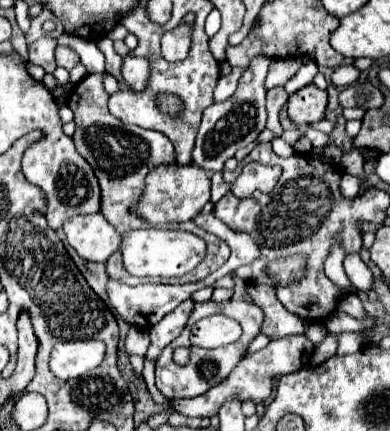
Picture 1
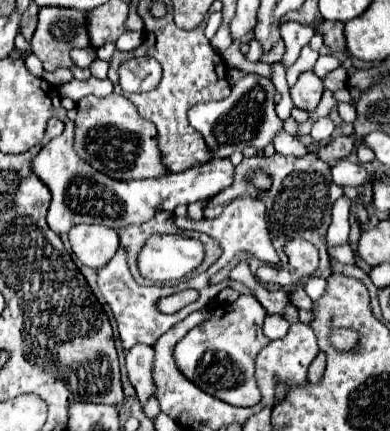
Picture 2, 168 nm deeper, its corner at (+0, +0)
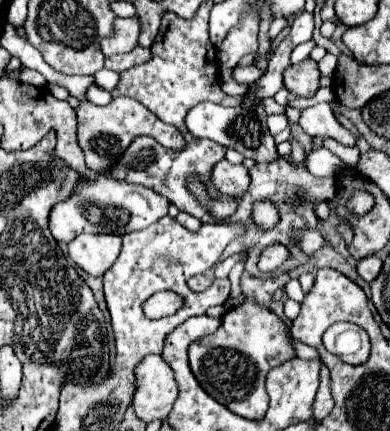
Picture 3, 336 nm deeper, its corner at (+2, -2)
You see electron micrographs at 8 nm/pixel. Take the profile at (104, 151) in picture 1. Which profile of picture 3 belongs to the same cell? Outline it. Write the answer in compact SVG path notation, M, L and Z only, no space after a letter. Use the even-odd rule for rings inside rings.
M113 98L107 106L81 102L77 108L77 118L79 118L77 140L79 140L79 146L83 148L87 168L95 170L95 172L105 172L123 154L123 148L127 148L141 134L155 138L159 144L163 144L165 148L171 148L171 150L185 148L185 140L183 140L181 132L175 130L173 126L161 122L159 118L155 118L153 112L149 112L135 98Z

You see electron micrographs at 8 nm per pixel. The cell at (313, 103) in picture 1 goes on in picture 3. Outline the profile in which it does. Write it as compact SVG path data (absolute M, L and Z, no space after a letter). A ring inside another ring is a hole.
M303 60L301 64L287 66L283 72L285 88L297 96L311 98L319 90L319 68L315 60Z

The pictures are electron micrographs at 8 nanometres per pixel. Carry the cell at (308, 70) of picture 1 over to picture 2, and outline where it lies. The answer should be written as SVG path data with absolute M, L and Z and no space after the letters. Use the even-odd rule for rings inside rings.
M305 46L305 48L301 50L301 56L297 58L297 62L295 62L295 64L289 68L289 72L287 72L287 82L289 82L289 86L293 86L303 72L313 70L317 58L319 58L319 54L317 54L315 50L311 50L309 46Z

